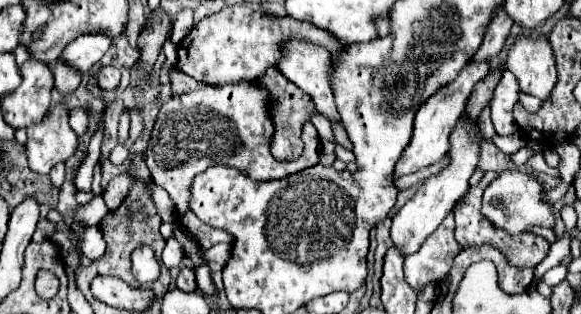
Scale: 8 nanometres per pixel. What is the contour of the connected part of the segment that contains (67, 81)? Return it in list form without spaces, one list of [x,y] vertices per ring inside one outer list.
[[[57,61],[53,65],[53,75],[55,75],[55,89],[61,93],[61,95],[71,95],[75,93],[75,89],[79,87],[81,83],[81,73],[75,71],[73,67],[65,65],[63,61]]]

